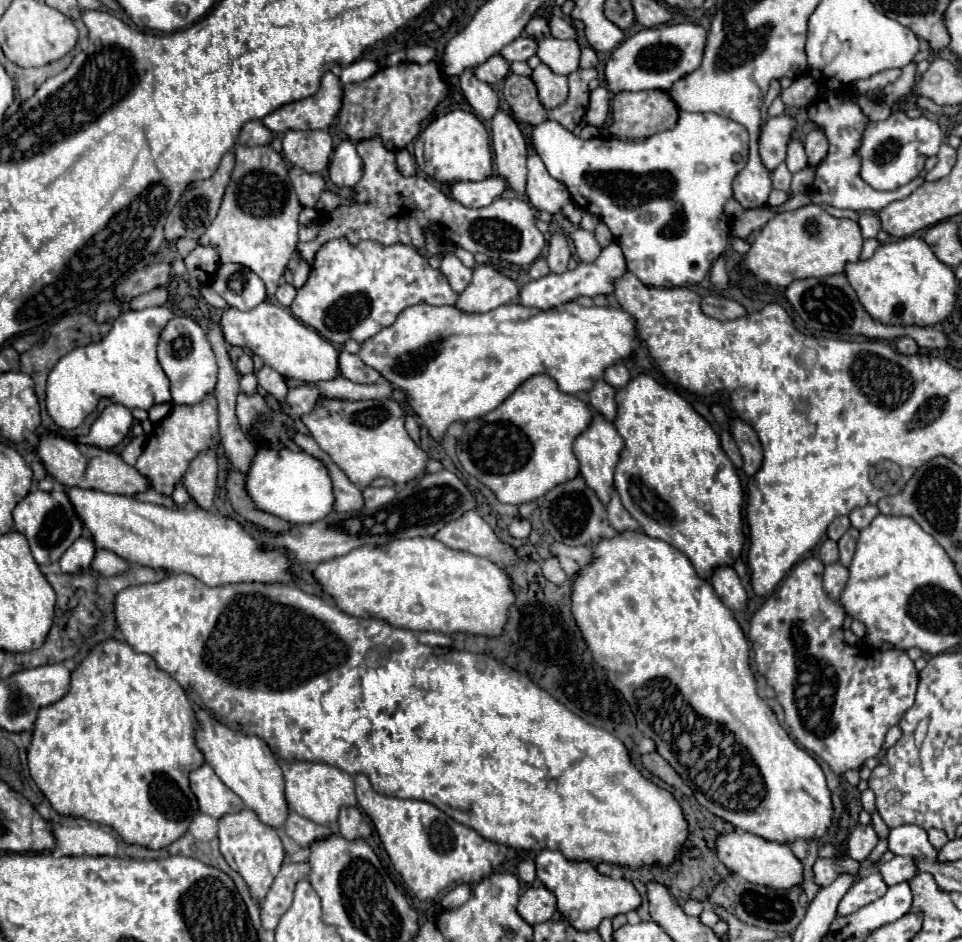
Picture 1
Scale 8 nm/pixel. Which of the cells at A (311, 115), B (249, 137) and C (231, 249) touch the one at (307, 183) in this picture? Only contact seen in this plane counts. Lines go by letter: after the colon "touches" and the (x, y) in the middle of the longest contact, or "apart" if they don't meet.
A: apart
B: apart
C: touches (293, 188)

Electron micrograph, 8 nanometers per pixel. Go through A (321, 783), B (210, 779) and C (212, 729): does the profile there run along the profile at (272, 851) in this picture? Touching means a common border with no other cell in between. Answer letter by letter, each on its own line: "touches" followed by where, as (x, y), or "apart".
A: apart
B: touches (230, 813)
C: touches (261, 820)

